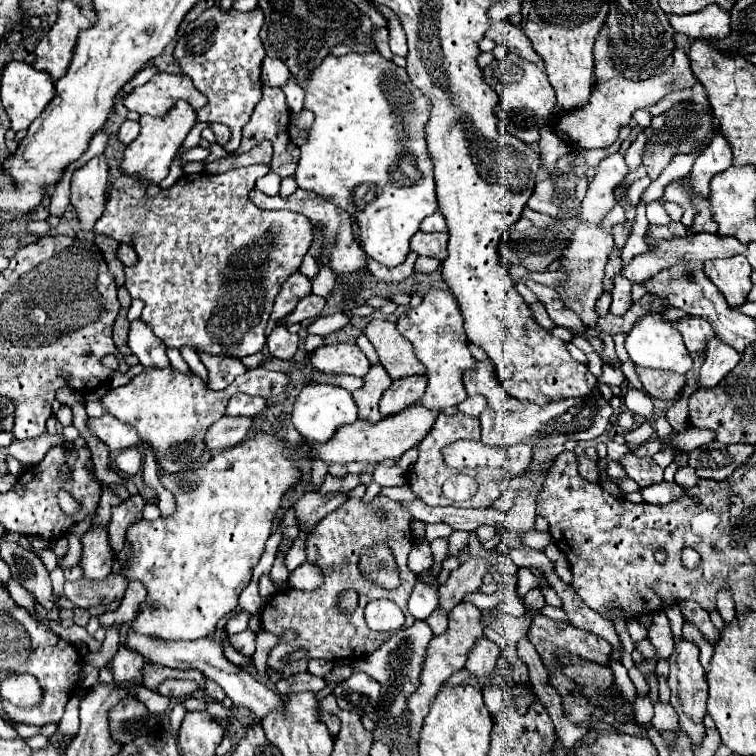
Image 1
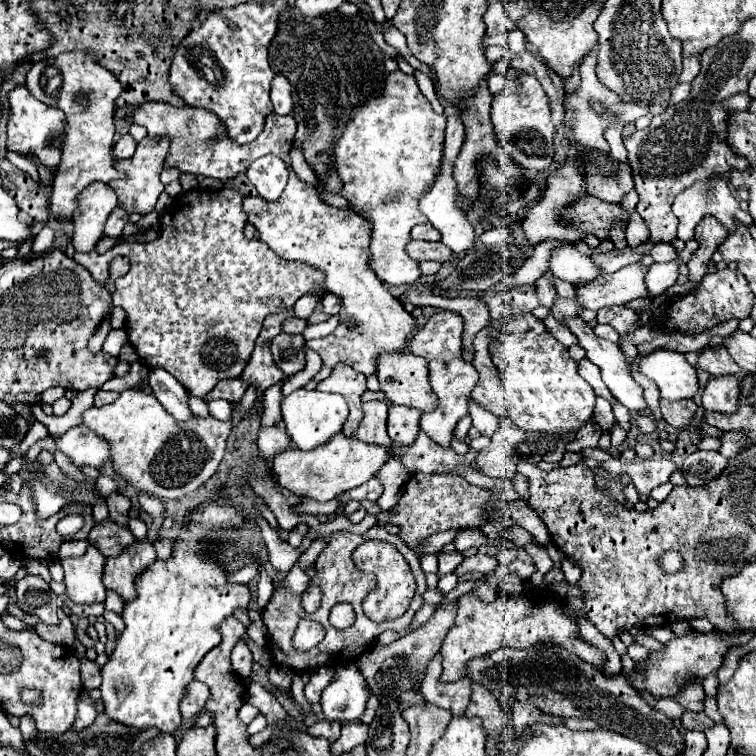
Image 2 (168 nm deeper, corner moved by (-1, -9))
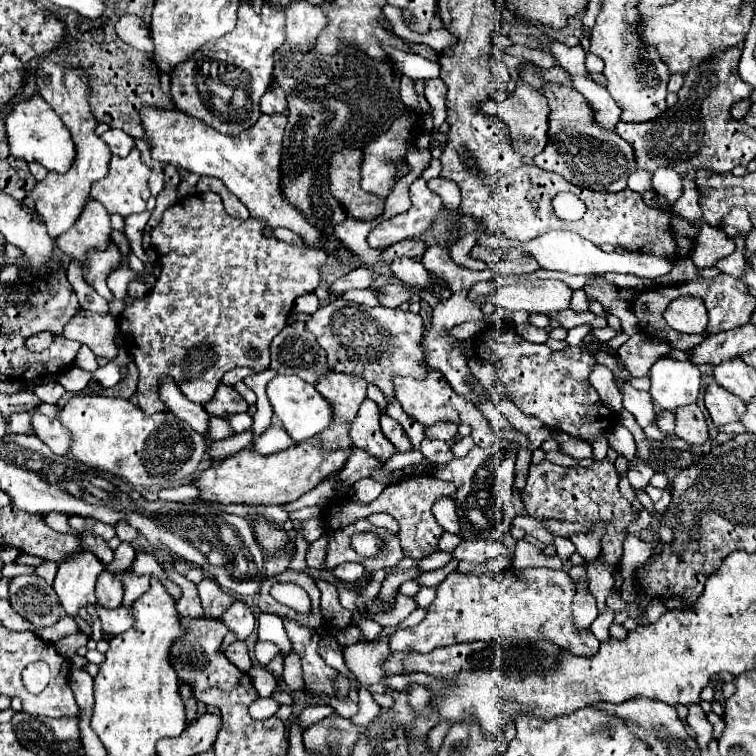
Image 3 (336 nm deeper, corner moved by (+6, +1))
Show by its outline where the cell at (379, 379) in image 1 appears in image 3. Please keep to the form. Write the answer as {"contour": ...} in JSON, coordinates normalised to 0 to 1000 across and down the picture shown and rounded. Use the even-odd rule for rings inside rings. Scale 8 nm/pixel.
{"contour":[[[483,529],[475,540],[475,548],[470,550],[462,577],[467,582],[467,590],[480,593],[485,598],[491,598],[499,606],[515,608],[522,601],[520,587],[507,577],[504,566],[501,566],[501,537],[493,529]]]}

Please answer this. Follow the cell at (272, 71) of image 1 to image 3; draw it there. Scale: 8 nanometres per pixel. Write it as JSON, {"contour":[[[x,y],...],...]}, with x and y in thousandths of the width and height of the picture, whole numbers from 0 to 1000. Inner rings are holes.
{"contour":[[[361,108],[345,130],[345,148],[348,151],[361,151],[361,148],[377,148],[377,146],[380,146],[377,122],[366,108]]]}

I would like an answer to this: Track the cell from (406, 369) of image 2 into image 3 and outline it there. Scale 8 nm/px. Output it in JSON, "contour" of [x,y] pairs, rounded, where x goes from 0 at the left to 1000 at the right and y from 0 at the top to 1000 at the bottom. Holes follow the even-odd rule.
{"contour":[[[562,481],[562,489],[565,489],[565,497],[557,500],[557,503],[541,500],[541,497],[520,497],[522,524],[525,524],[528,534],[533,537],[533,542],[536,542],[541,550],[552,553],[560,563],[570,563],[570,561],[575,561],[575,558],[581,558],[581,556],[597,556],[597,558],[604,558],[604,561],[618,558],[618,561],[626,566],[623,579],[628,582],[628,587],[631,587],[631,590],[649,590],[649,587],[657,582],[657,577],[655,577],[655,571],[649,569],[644,553],[642,553],[618,526],[612,526],[610,521],[604,521],[604,519],[594,511],[594,505],[589,503],[589,497],[583,497],[575,487],[567,487],[567,481]]]}

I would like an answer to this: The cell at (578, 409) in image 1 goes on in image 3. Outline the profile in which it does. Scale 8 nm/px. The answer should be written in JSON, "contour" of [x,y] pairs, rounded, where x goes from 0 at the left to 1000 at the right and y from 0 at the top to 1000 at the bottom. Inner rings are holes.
{"contour":[[[660,579],[657,587],[647,593],[626,590],[615,606],[597,608],[594,614],[575,622],[575,630],[604,643],[604,680],[610,688],[610,712],[652,712],[665,717],[673,730],[681,730],[681,714],[673,706],[676,688],[684,680],[692,680],[692,664],[679,653],[681,638],[681,608],[687,587]]]}

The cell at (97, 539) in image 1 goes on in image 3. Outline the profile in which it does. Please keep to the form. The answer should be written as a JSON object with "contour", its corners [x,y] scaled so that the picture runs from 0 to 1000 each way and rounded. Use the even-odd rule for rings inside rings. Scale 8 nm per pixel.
{"contour":[[[102,728],[83,738],[70,778],[89,815],[102,815],[115,799],[126,799],[126,767],[136,754],[136,743],[123,738],[118,728]]]}

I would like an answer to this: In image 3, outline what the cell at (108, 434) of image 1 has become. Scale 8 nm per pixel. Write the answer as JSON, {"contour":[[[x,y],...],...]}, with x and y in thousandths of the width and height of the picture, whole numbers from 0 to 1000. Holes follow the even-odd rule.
{"contour":[[[44,548],[44,569],[46,577],[52,577],[73,601],[89,603],[94,598],[97,577],[94,571],[78,558],[78,553],[62,553],[57,548]]]}

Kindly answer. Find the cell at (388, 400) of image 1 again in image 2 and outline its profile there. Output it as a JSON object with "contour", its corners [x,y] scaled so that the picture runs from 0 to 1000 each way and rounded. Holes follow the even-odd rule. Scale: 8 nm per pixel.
{"contour":[[[519,537],[513,545],[513,577],[521,590],[542,590],[556,569],[558,545],[540,537]]]}

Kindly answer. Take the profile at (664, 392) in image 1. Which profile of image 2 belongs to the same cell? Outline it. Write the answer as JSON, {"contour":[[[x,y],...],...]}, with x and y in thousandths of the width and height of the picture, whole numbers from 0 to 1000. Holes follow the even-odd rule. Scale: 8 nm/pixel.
{"contour":[[[878,526],[873,529],[873,540],[876,540],[878,556],[894,569],[905,569],[907,563],[913,563],[913,558],[915,558],[915,553],[921,550],[921,542],[923,542],[918,529],[886,532],[886,529],[878,529]]]}

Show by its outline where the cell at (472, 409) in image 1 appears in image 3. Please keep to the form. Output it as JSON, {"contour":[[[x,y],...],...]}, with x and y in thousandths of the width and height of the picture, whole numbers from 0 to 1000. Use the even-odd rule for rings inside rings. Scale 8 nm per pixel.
{"contour":[[[578,558],[565,566],[562,571],[567,579],[583,579],[583,582],[597,582],[604,574],[604,563],[599,558]]]}

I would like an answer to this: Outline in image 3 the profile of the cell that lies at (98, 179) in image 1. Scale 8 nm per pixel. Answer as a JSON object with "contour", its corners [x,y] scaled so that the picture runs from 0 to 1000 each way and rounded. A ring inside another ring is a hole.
{"contour":[[[115,265],[112,278],[104,283],[102,294],[75,315],[75,325],[89,336],[104,344],[110,349],[112,333],[118,328],[131,328],[139,331],[144,323],[144,307],[147,307],[147,294],[144,294],[144,280],[139,280],[139,272],[128,265]]]}

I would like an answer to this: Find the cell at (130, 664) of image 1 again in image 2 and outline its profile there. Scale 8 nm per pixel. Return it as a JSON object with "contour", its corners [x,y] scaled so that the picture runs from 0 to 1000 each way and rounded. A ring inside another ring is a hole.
{"contour":[[[283,656],[283,661],[249,685],[249,701],[246,712],[241,717],[230,720],[228,738],[222,743],[206,741],[188,762],[180,765],[180,794],[169,796],[164,802],[161,817],[164,817],[164,836],[153,847],[153,857],[146,865],[146,873],[140,881],[135,881],[135,926],[140,934],[140,944],[172,963],[196,966],[206,963],[214,971],[230,971],[241,960],[241,944],[238,944],[238,929],[246,921],[246,907],[257,899],[257,884],[270,870],[272,862],[278,862],[283,854],[291,852],[291,839],[286,828],[307,815],[315,804],[328,804],[331,796],[331,780],[323,772],[302,772],[299,757],[291,746],[275,741],[267,733],[267,714],[280,701],[294,698],[323,698],[323,685],[299,667],[299,661]]]}

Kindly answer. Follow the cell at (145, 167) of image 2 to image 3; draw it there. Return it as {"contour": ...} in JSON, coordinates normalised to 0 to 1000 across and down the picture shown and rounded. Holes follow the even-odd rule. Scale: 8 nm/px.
{"contour":[[[176,196],[176,198],[171,201],[171,206],[165,206],[165,209],[155,209],[155,206],[147,209],[144,230],[142,230],[136,238],[131,238],[131,241],[126,241],[126,243],[120,246],[120,257],[118,257],[118,259],[120,259],[123,265],[131,265],[131,267],[142,275],[144,283],[157,283],[157,286],[165,288],[165,286],[171,286],[171,283],[194,278],[194,265],[197,265],[197,259],[200,259],[197,246],[194,246],[197,233],[200,233],[200,225],[189,217],[184,198]]]}

